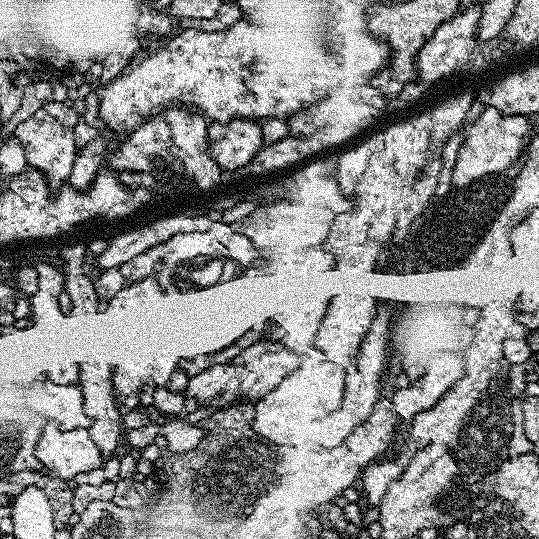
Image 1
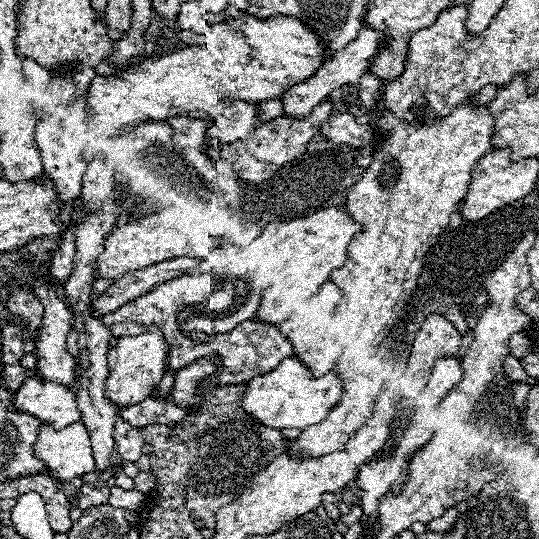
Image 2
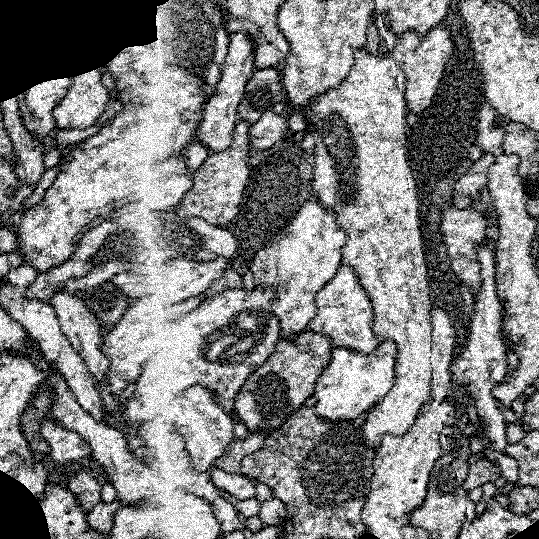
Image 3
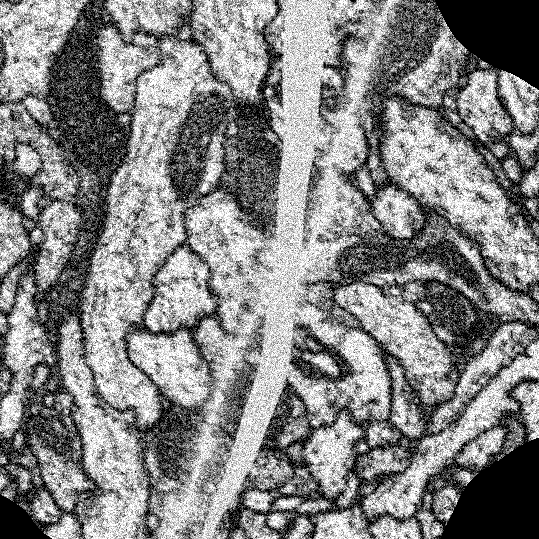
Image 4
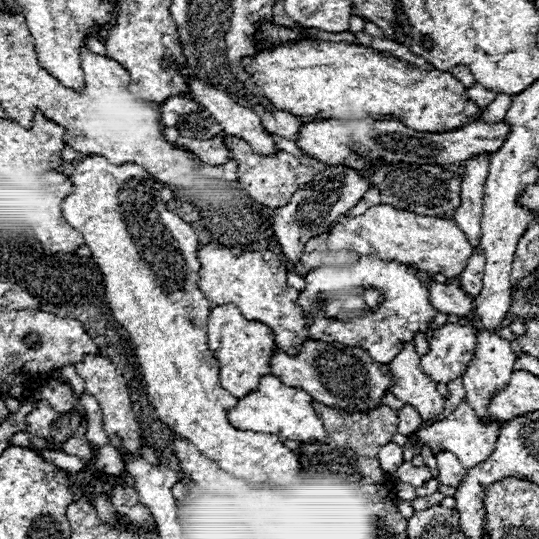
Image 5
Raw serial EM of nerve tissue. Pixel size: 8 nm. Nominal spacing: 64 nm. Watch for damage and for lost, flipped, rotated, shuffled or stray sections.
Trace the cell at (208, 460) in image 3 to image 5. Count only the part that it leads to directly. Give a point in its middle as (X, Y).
(413, 388)

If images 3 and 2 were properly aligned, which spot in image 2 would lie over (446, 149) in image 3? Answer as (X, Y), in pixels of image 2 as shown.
(466, 271)

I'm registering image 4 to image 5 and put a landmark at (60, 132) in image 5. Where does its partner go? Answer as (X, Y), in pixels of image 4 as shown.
(190, 19)

